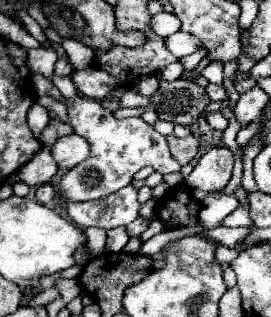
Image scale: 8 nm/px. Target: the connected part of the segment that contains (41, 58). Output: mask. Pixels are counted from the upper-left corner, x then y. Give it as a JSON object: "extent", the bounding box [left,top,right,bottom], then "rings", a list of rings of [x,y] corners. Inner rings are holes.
{"extent":[26,46,58,81],"rings":[[[42,46],[42,48],[38,48],[38,50],[26,50],[28,54],[26,54],[26,64],[28,64],[28,68],[32,74],[34,74],[34,70],[38,70],[40,74],[44,74],[48,80],[52,81],[52,76],[54,72],[54,64],[56,64],[56,60],[58,60],[58,54],[56,54],[56,50],[54,48],[46,48],[46,46]]]}

